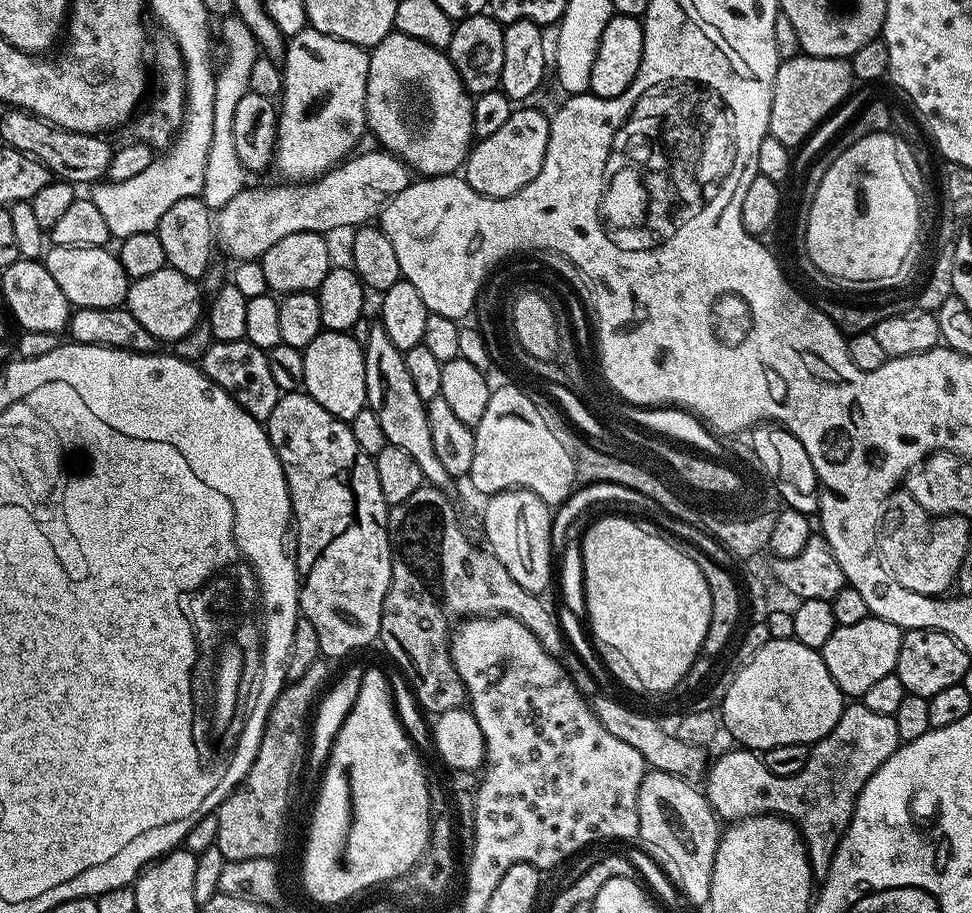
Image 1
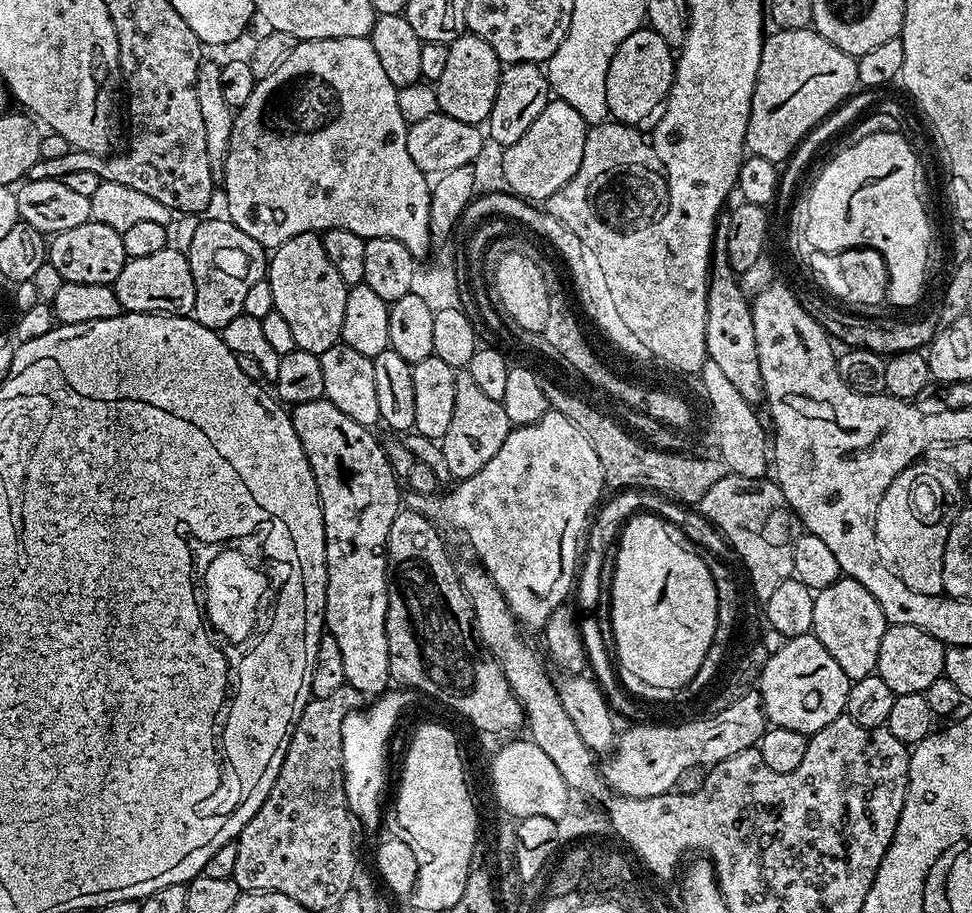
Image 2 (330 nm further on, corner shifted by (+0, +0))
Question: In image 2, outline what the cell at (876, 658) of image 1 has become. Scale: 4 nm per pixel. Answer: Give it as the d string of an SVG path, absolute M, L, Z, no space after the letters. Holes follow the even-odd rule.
M841 578L814 595L814 622L811 635L826 646L826 651L846 674L849 682L873 675L878 662L878 646L882 646L882 634L888 629L888 619L882 614L882 606L858 582Z

